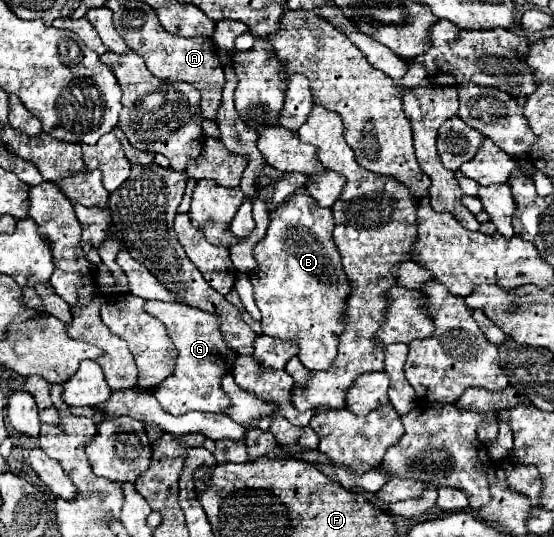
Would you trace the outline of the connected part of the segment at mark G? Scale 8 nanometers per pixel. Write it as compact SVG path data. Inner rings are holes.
M147 300L145 310L165 324L167 334L179 350L175 374L165 378L163 384L153 390L161 408L165 408L173 416L181 416L187 410L225 414L231 406L231 400L221 388L221 376L233 370L237 354L229 348L229 344L225 344L225 336L221 334L221 318L187 304L165 304L159 300Z

